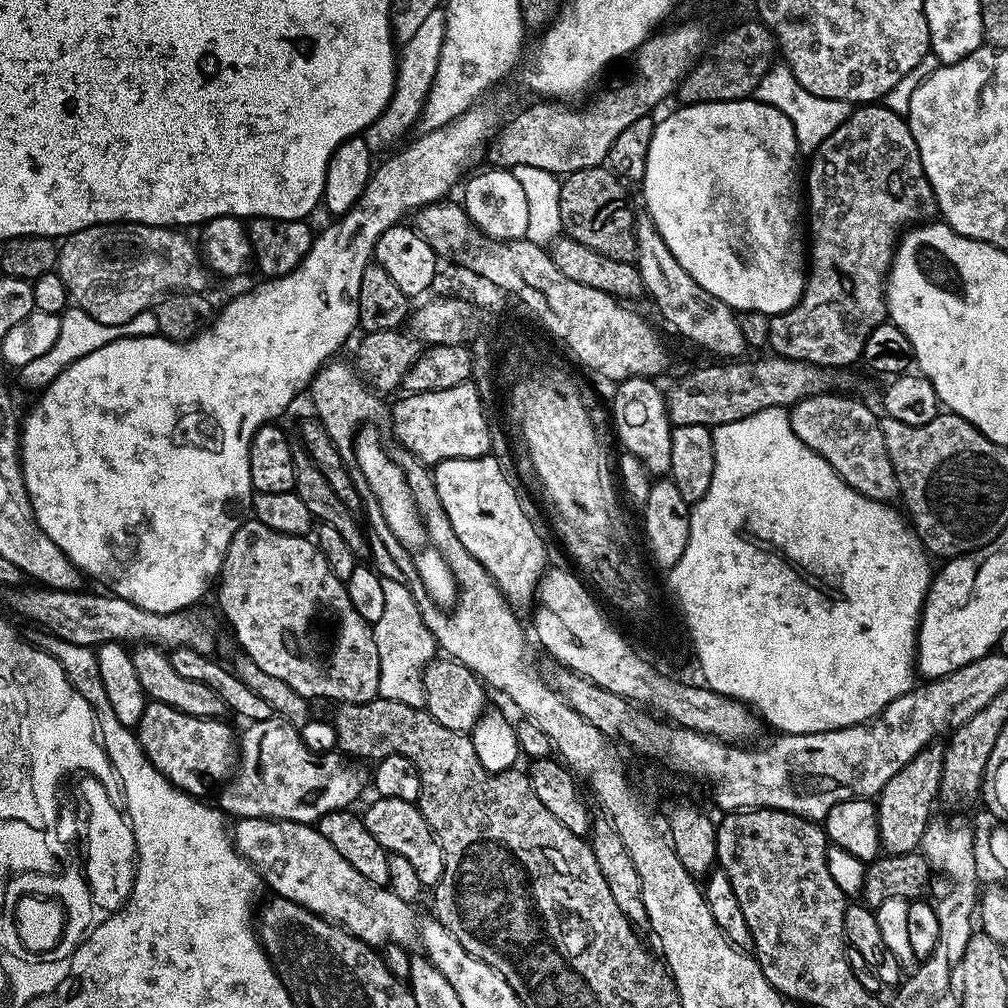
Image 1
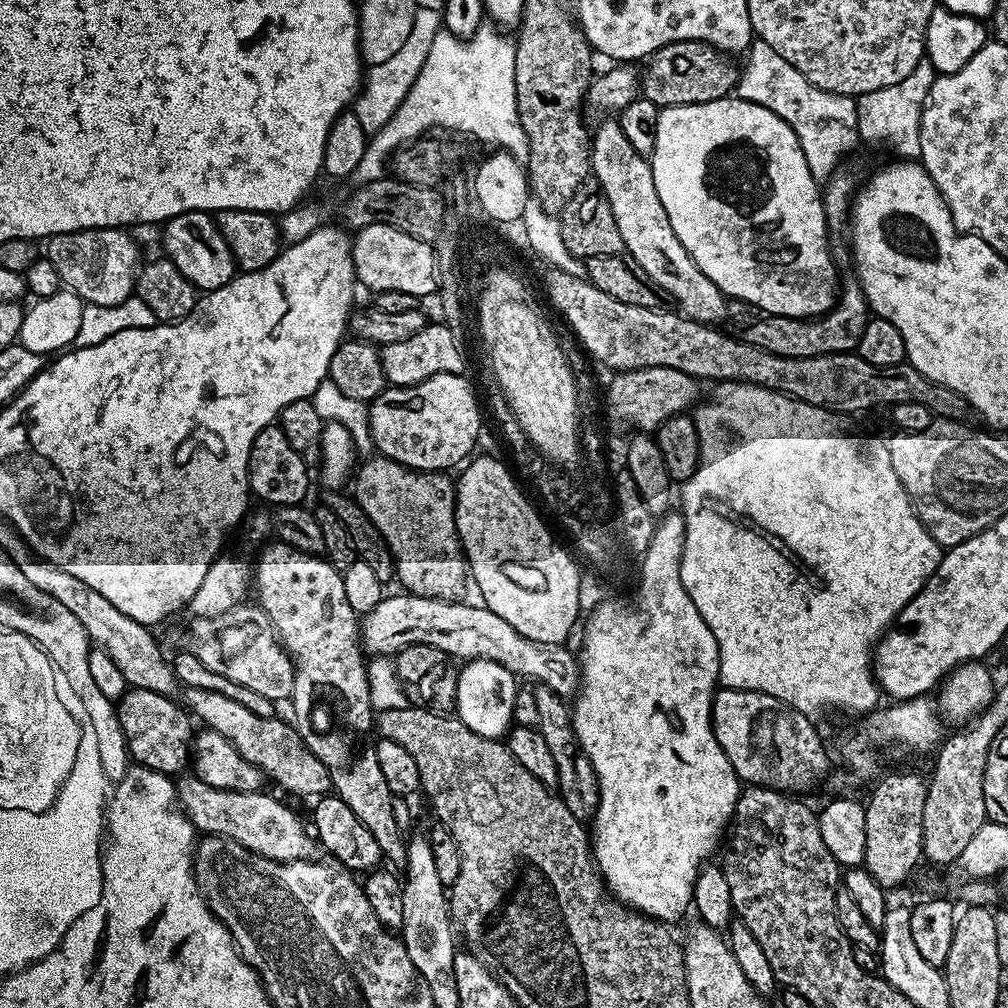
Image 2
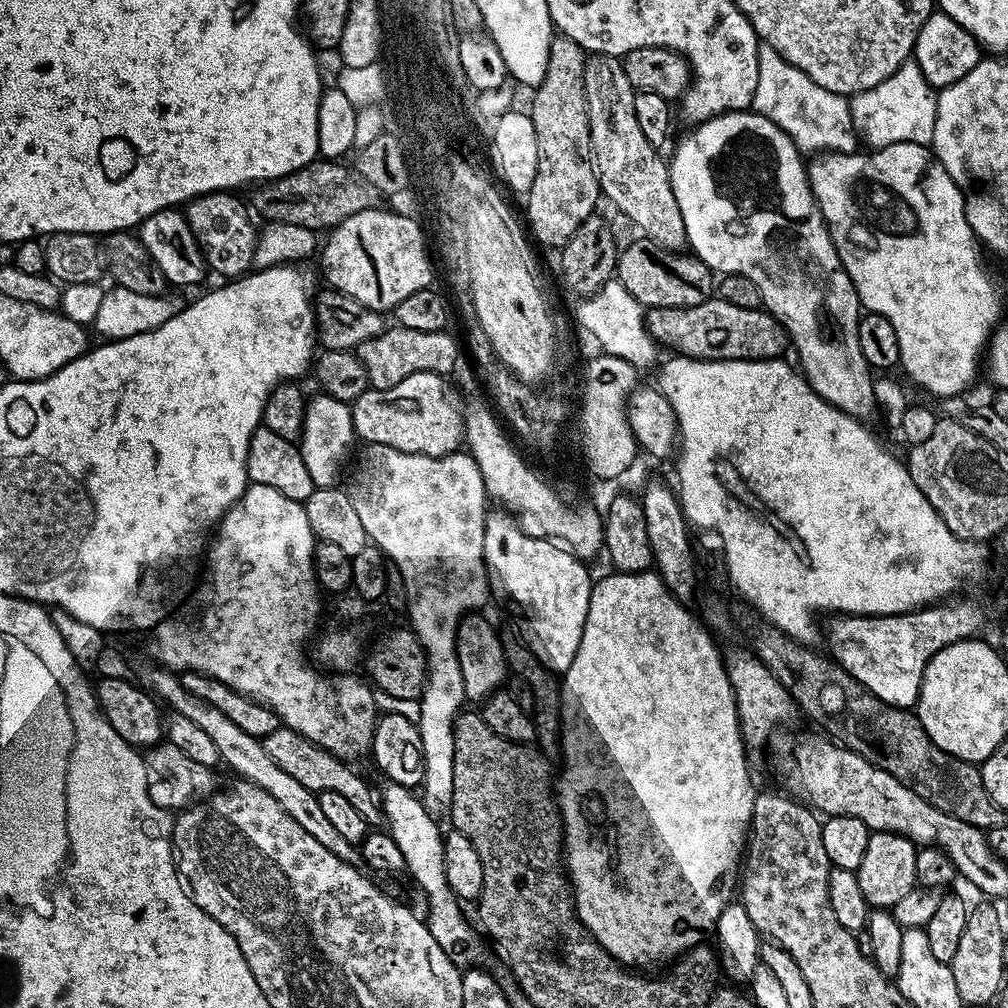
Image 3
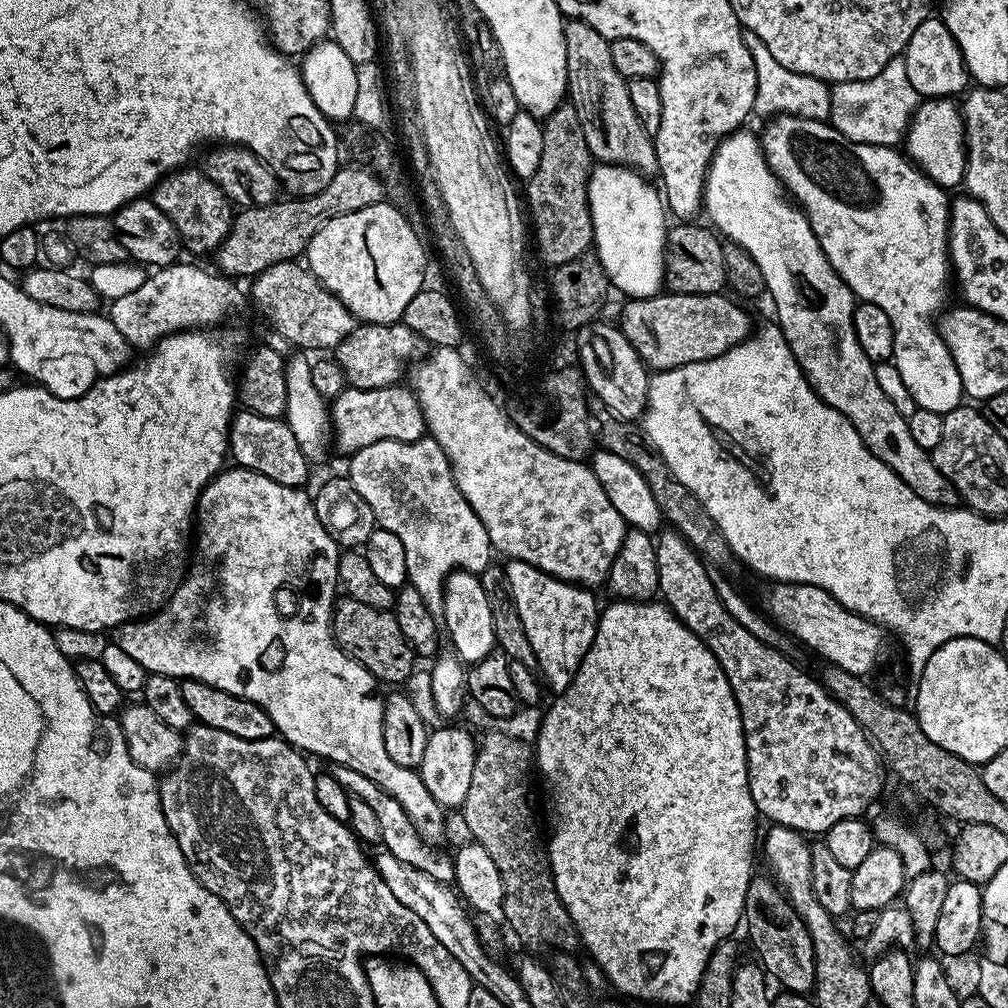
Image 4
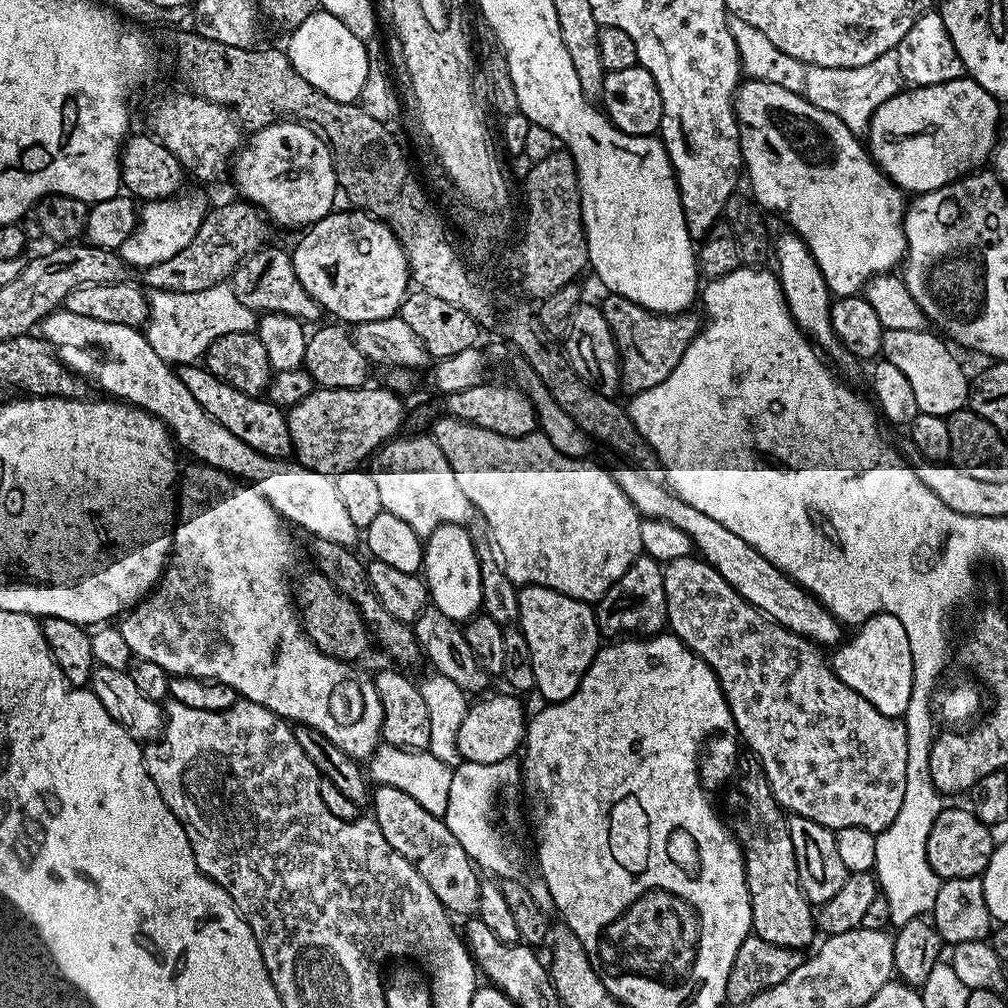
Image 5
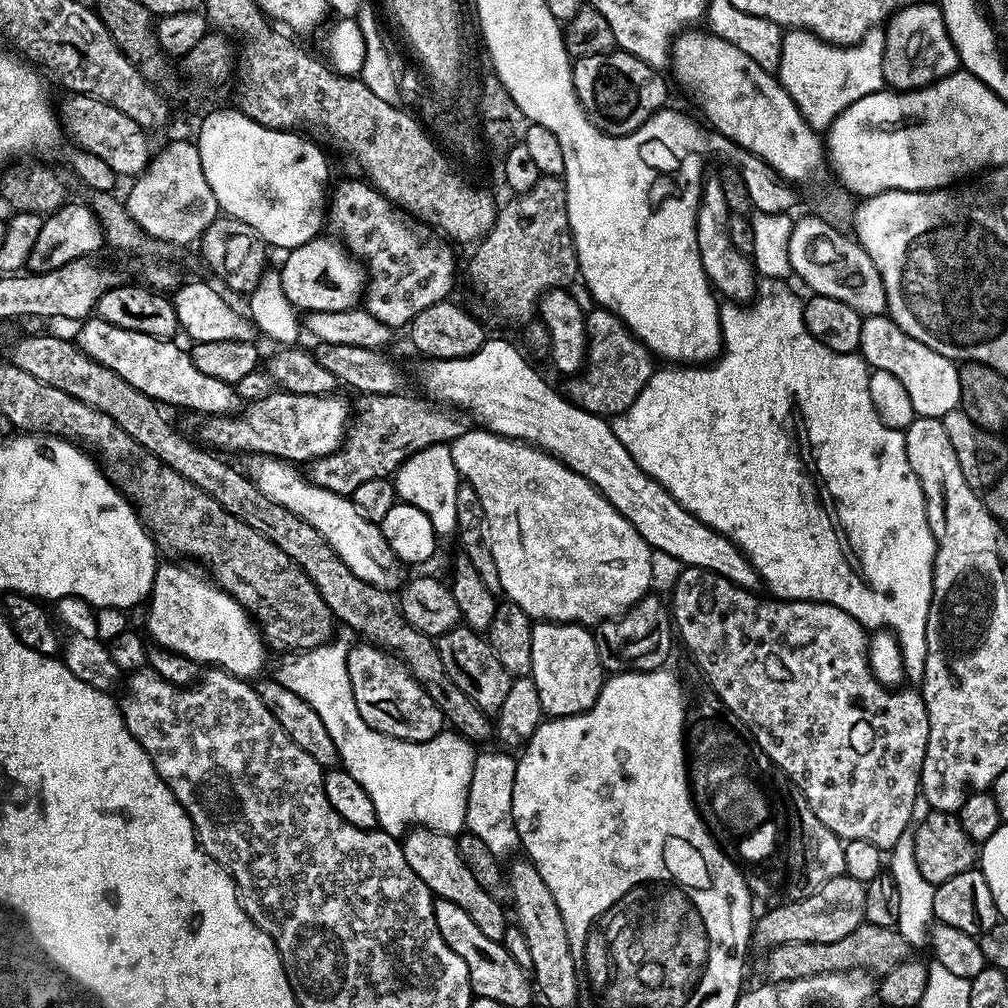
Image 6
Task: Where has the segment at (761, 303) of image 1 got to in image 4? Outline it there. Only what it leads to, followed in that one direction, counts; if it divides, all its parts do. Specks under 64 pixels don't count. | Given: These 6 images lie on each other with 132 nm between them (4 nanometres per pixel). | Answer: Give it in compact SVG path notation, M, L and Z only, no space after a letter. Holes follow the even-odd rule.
M741 130L727 136L716 147L704 183L703 211L706 216L708 212L712 219L711 227L725 241L742 246L750 254L750 258L758 262L767 295L772 295L772 304L776 307L775 323L780 325L798 366L816 395L851 422L870 454L886 462L886 466L890 466L890 470L894 470L894 474L898 474L898 478L902 478L902 482L906 482L906 486L910 486L914 494L918 494L926 502L939 504L942 508L953 507L958 500L956 487L943 476L938 466L934 466L929 449L914 442L908 418L898 412L885 391L878 386L878 379L875 377L876 364L866 358L866 354L862 354L862 346L858 346L858 334L854 334L854 310L858 303L856 297L852 295L846 282L842 282L834 266L830 266L807 216L785 192L784 185L766 162L761 137L757 133L755 136L752 132Z

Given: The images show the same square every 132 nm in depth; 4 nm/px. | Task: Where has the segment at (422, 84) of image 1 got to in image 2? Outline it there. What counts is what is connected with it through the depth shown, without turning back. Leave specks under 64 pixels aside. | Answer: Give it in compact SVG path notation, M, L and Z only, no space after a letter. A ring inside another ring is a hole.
M417 7L414 14L414 26L410 26L410 34L406 43L388 59L387 62L378 62L371 65L363 73L362 87L354 101L354 111L362 130L366 133L377 132L394 118L398 106L402 106L402 98L410 94L410 86L414 86L414 78L426 62L426 54L430 54L430 45L434 42L434 34L442 30L442 12L439 7Z

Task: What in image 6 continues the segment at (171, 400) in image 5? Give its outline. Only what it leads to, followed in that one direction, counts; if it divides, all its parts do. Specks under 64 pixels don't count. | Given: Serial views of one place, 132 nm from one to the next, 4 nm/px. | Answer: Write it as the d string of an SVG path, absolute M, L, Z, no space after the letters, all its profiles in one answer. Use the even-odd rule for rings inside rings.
M252 454L247 457L247 460L248 477L256 483L258 490L262 490L262 494L266 494L270 502L278 502L286 506L290 514L298 514L302 522L310 522L310 526L314 526L314 530L318 530L318 534L322 534L322 538L330 542L334 554L338 554L338 558L342 558L342 562L354 574L376 587L387 590L396 590L401 587L405 579L405 569L394 554L394 550L390 550L379 523L366 519L352 504L349 497L339 496L337 492L318 486L313 480L309 480L301 469L299 472L296 469L299 467L295 463L279 460L276 456Z

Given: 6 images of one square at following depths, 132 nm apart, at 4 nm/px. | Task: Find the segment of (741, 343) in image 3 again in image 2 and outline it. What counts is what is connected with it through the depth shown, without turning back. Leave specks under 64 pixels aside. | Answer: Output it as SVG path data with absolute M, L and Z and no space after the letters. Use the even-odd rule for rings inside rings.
M851 283L839 289L836 305L825 312L822 318L796 320L793 316L764 314L756 323L743 329L743 340L758 346L758 350L770 350L770 354L778 354L782 358L814 358L822 354L856 352L860 346L862 330L866 330L870 319L870 309L859 283Z

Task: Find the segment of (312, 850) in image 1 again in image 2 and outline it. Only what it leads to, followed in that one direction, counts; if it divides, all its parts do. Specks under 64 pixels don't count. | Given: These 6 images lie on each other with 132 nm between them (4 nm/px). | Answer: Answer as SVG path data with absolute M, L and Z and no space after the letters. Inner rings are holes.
M194 774L181 775L175 785L179 807L197 833L225 836L228 840L238 842L249 852L265 856L267 860L306 860L313 855L314 840L306 824L304 829L303 822L282 801L267 796L267 791L218 790L214 786L206 786L206 782L202 782Z

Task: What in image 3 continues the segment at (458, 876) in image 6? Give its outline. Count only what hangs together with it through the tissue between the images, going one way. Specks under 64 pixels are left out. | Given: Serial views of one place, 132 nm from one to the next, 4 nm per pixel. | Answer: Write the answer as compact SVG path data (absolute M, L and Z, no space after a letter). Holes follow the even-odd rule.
M280 727L274 730L274 734L263 737L262 740L266 754L270 754L270 758L274 758L274 762L282 770L286 770L286 774L290 774L290 778L296 778L304 788L309 788L311 792L333 792L334 794L342 794L342 798L346 798L354 806L354 810L358 810L358 814L362 814L362 818L367 820L369 825L376 826L382 820L382 808L372 797L372 792L368 789L368 784L351 768L351 763L345 762L341 757L334 756L332 753L321 748L319 744L315 744L313 740L308 740L300 732L295 732L293 728Z

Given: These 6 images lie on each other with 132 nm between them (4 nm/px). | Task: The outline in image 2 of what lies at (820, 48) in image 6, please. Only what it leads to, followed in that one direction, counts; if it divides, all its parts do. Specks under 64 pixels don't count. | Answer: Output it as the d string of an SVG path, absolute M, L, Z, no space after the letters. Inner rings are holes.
M925 58L918 62L918 66L914 66L910 74L906 74L906 78L902 78L902 82L894 82L894 86L882 86L855 97L861 141L866 145L881 140L897 152L897 157L919 157L922 110L937 75L935 66Z

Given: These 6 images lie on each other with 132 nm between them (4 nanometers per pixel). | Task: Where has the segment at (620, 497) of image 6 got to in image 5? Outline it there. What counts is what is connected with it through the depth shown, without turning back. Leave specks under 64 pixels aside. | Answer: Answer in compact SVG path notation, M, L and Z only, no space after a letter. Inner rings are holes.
M635 466L623 467L615 469L616 481L626 494L626 498L630 498L630 502L636 507L641 517L645 520L661 520L682 530L682 533L688 535L692 540L693 549L709 566L718 570L718 574L722 574L722 578L726 578L729 586L747 604L755 606L775 624L780 624L786 630L803 636L817 645L832 644L831 646L836 646L841 643L842 625L840 621L835 620L820 605L819 600L809 594L801 584L792 581L785 572L778 570L778 566L766 562L766 558L762 558L762 554L758 554L758 550L754 550L754 546L750 546L750 542L742 542L742 538L738 538L738 534L726 530L726 526L721 526L719 522L714 522L714 518L702 514L702 510L694 510L694 506L682 502L682 498L675 496L675 493L667 487L659 488L648 477L651 475L648 475L643 469Z

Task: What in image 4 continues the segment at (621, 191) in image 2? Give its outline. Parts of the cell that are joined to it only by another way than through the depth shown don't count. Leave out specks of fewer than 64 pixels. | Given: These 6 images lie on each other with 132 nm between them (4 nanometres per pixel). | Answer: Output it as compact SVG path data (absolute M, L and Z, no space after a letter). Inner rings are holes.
M569 19L564 25L566 38L566 74L568 75L567 99L578 110L578 122L582 122L582 130L586 134L586 146L590 150L593 161L601 164L621 164L641 174L655 173L658 169L656 146L653 137L644 128L644 123L634 110L634 102L630 102L628 81L610 59L610 42L598 30L586 26L586 22Z

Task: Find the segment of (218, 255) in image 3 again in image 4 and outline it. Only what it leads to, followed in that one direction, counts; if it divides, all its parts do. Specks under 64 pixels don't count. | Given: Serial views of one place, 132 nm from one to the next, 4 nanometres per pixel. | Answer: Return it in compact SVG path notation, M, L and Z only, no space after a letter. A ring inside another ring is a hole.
M185 166L177 171L169 172L164 179L159 180L156 187L152 189L150 198L154 202L154 206L158 206L158 210L162 210L162 214L166 214L166 218L170 218L170 222L174 222L174 226L180 235L180 243L185 249L188 248L198 255L204 256L215 253L221 242L226 238L226 234L232 229L232 221L234 219L234 205L232 201L227 200L222 194L222 190L214 182L210 182L208 175L199 167L191 168Z

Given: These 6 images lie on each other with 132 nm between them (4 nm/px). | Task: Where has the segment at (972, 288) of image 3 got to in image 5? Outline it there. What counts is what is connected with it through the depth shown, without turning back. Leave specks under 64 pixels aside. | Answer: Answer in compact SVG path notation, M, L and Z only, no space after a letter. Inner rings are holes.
M745 79L736 89L734 103L736 106L736 123L740 125L740 155L743 167L746 169L746 180L752 183L753 193L751 192L751 195L754 197L755 203L761 209L767 210L769 208L770 211L784 216L785 222L792 227L789 229L804 241L805 246L810 250L810 254L818 262L818 270L822 270L822 278L826 282L829 292L836 296L855 296L863 289L864 283L871 276L883 276L891 273L895 269L892 267L895 264L897 267L903 261L906 251L904 243L906 196L888 175L881 172L867 147L862 143L861 137L857 133L851 132L846 126L846 122L834 118L834 114L826 114L826 110L818 110L818 106L809 102L807 96L799 92L786 90L786 86L774 86L772 82ZM927 331L911 333L912 345L909 346L908 352L902 353L901 356L893 355L890 361L906 374L906 379L914 390L919 411L947 418L950 413L967 405L970 380L969 377L964 377L959 362L952 357L953 349L939 335L928 335Z

